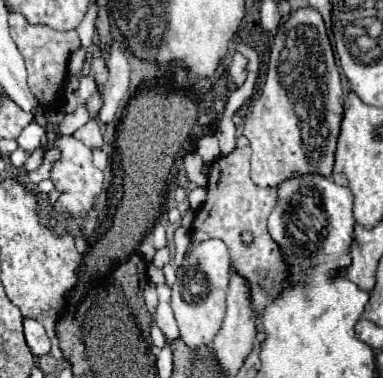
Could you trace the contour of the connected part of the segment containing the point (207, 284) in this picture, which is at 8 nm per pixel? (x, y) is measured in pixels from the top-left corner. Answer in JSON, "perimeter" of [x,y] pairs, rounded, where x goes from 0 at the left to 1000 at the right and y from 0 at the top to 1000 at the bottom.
{"perimeter":[[[577,632],[499,643],[483,669],[478,701],[462,706],[462,743],[452,749],[446,775],[446,817],[462,844],[473,897],[499,923],[546,913],[577,865],[577,849],[587,839],[587,775],[598,754],[598,712],[603,685]]]}

